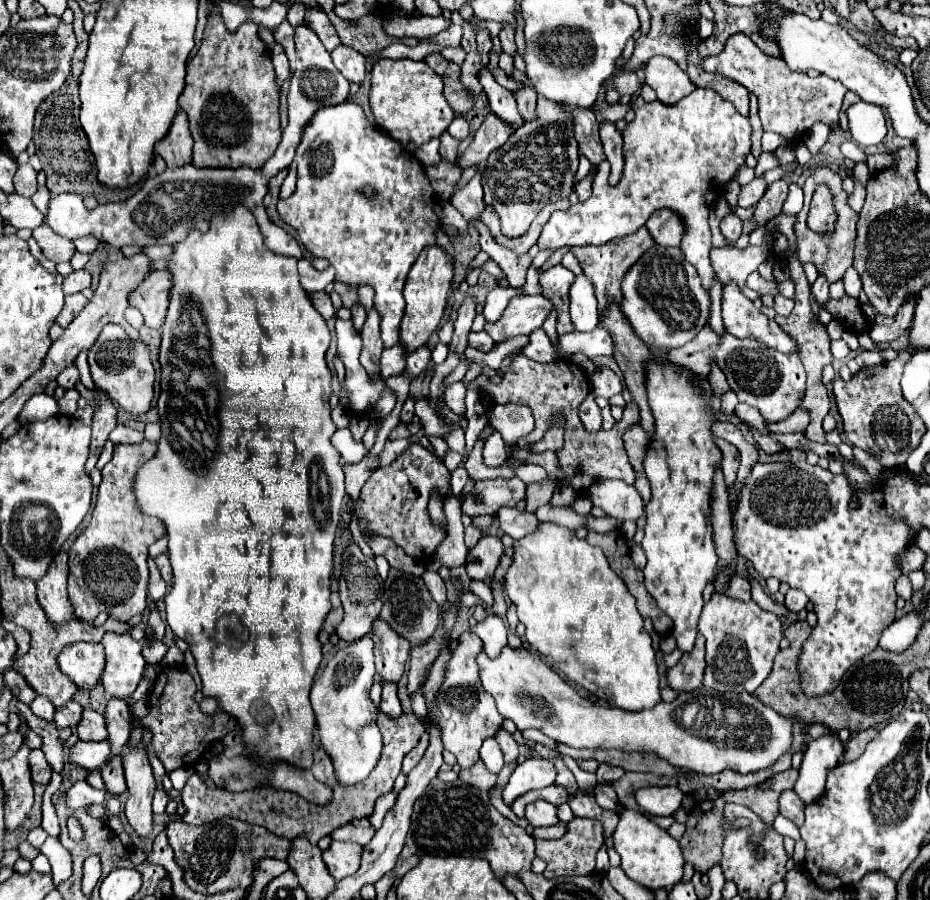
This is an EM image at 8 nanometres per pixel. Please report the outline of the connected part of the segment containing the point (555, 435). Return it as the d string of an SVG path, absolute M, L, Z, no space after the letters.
M553 416L553 424L551 428L545 432L543 440L539 440L537 444L531 446L531 452L545 452L545 450L551 450L551 452L557 452L563 448L563 418L561 416Z

